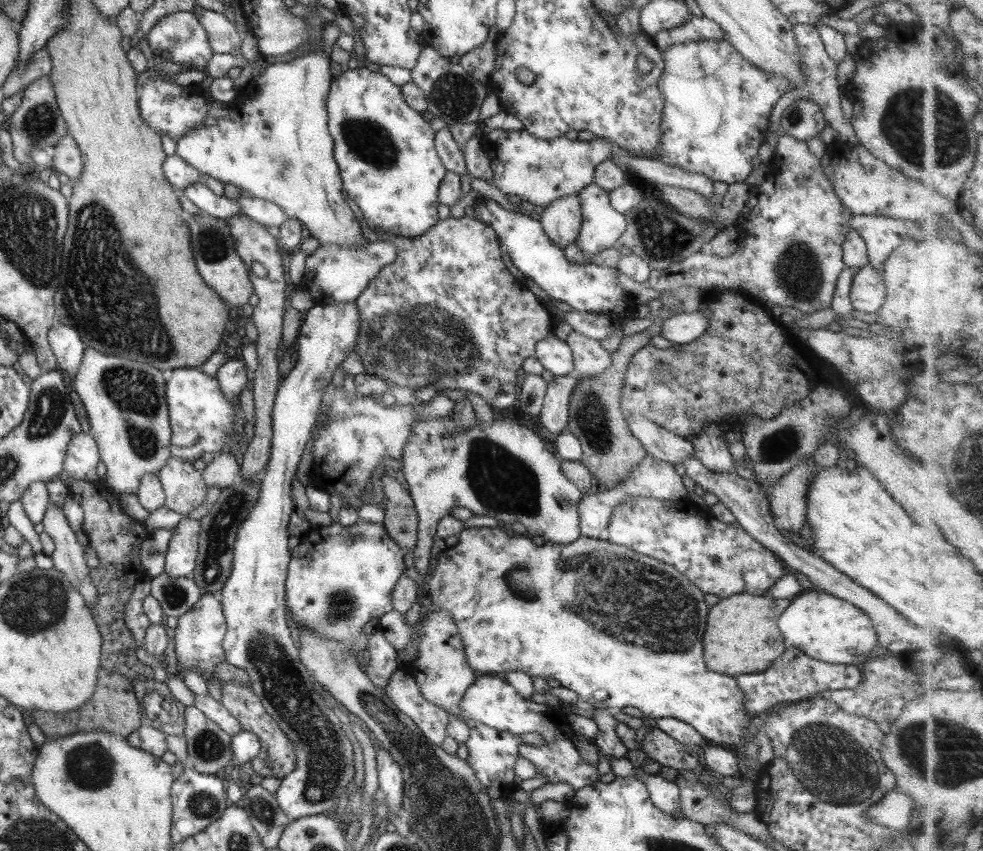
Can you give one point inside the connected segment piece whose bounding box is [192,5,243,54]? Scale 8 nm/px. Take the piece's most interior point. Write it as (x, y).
(223, 35)

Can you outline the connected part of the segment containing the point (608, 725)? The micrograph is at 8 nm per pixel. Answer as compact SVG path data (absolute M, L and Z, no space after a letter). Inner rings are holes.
M592 708L593 720L599 729L598 735L594 738L594 744L608 757L624 758L632 756L630 750L622 743L616 734L616 726L619 721L610 714L607 709Z

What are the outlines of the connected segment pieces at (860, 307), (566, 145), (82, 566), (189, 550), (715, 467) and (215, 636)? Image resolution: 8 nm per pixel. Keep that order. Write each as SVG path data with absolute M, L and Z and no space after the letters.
M872 265L862 267L852 278L850 303L852 308L866 314L877 313L886 296L884 279Z
M525 129L518 132L493 130L490 134L480 133L480 137L482 149L491 163L492 184L506 196L516 194L521 199L544 208L561 196L578 194L586 186L592 184L596 168L602 165L602 162L611 159L612 153L620 150L614 144L597 137L590 142L580 142L578 139L568 140L565 136L542 140L531 136Z
M49 500L42 524L44 532L51 536L55 544L55 550L51 555L53 568L65 574L65 578L81 594L89 609L93 610L97 600L97 589L90 578L90 568L84 559L84 548L78 543L75 532L68 525L62 507Z
M185 516L180 520L178 526L172 529L174 536L170 538L168 544L168 552L165 556L165 571L170 577L188 577L192 576L194 568L196 568L196 557L198 554L199 536L201 532L201 522L197 516Z
M710 425L690 439L695 448L695 456L712 472L730 472L735 464L732 454L728 451L727 443L722 439L723 434L723 426Z
M204 593L198 603L188 610L182 617L178 617L178 627L175 631L176 657L182 664L182 677L188 670L204 670L204 674L212 674L216 678L218 664L225 662L222 647L227 623L222 611L220 598L216 595Z

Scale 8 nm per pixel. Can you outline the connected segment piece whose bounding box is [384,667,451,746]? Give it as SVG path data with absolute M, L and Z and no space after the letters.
M398 667L384 690L398 710L408 716L432 744L441 746L447 736L451 715L424 699L412 675Z

